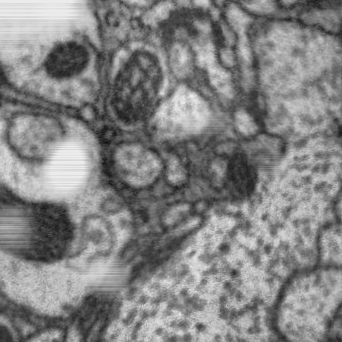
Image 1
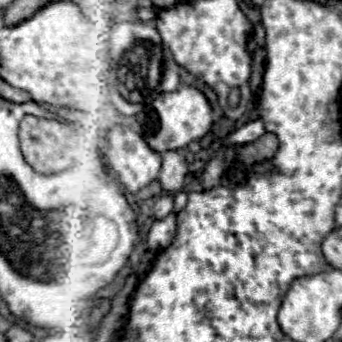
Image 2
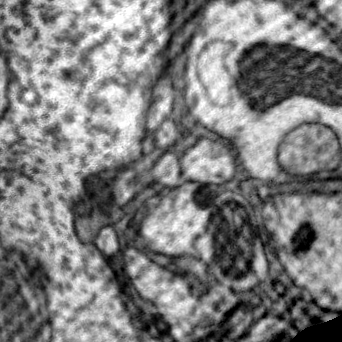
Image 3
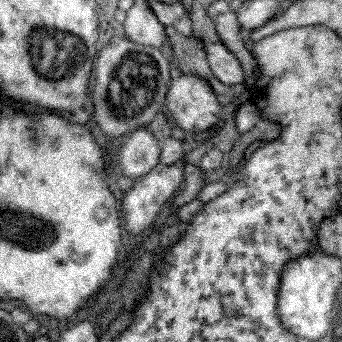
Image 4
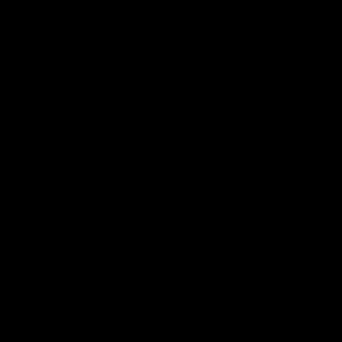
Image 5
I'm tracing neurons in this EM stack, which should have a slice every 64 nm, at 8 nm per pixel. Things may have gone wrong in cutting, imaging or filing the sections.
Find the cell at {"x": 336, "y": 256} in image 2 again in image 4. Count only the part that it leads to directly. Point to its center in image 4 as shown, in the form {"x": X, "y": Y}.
{"x": 337, "y": 235}

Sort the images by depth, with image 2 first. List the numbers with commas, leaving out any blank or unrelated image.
2, 3, 1, 4

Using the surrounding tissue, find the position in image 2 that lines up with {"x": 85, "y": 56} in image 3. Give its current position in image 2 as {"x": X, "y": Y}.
{"x": 213, "y": 289}

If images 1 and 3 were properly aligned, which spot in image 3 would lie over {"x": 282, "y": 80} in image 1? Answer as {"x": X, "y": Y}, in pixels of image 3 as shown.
{"x": 104, "y": 302}

